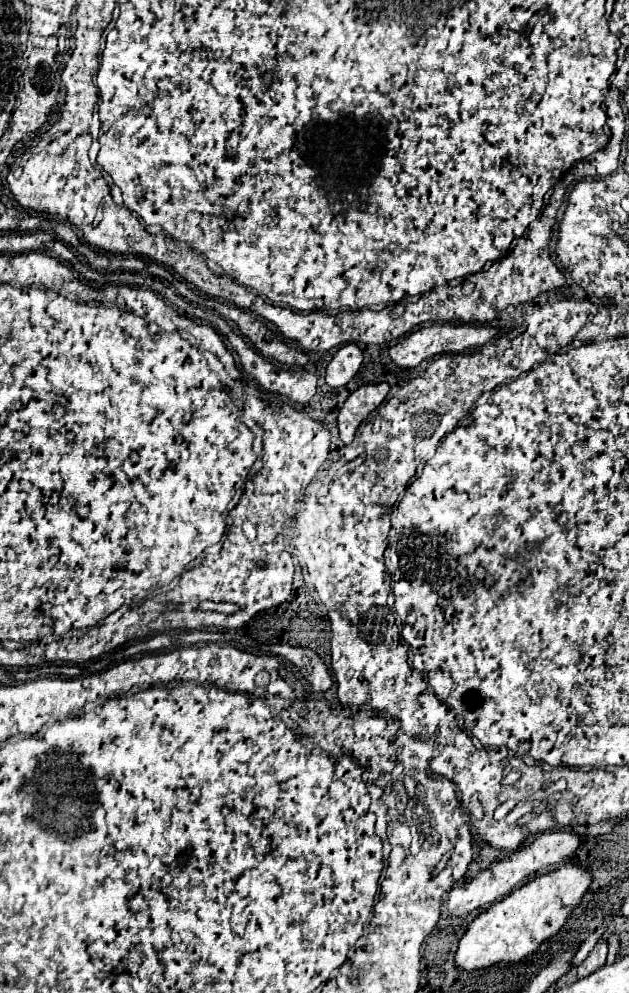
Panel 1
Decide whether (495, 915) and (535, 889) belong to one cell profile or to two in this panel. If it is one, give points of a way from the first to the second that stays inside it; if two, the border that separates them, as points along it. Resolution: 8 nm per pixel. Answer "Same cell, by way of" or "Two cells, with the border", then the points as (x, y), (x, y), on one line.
Same cell, by way of (498, 910)

